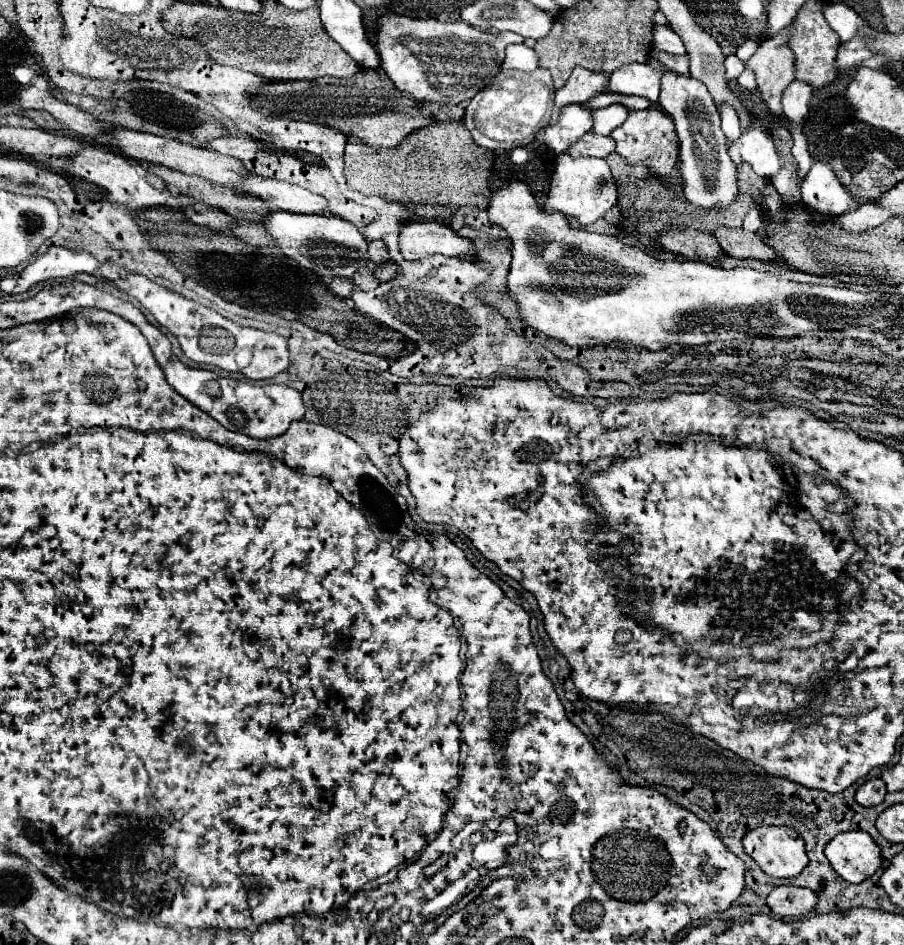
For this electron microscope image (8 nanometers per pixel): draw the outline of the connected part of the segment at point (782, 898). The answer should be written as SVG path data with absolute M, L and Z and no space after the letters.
M791 885L775 887L767 897L769 909L781 917L805 915L815 907L815 903L817 903L817 897L813 891L803 887L791 887Z

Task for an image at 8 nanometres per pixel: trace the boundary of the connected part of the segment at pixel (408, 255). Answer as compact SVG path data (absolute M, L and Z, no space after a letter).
M411 221L405 223L399 237L399 247L405 259L421 259L431 253L461 257L475 261L475 241L461 237L455 229L437 221Z

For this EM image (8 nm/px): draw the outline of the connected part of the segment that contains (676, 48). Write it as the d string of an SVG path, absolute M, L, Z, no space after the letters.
M663 25L653 27L653 47L667 53L675 53L675 55L685 53L683 39L671 27L663 27Z

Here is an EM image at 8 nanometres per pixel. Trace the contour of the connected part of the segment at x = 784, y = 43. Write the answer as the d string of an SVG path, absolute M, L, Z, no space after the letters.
M789 27L765 39L757 53L747 61L749 69L757 75L757 87L763 101L775 115L783 115L781 97L785 87L795 79L795 53L789 47Z

